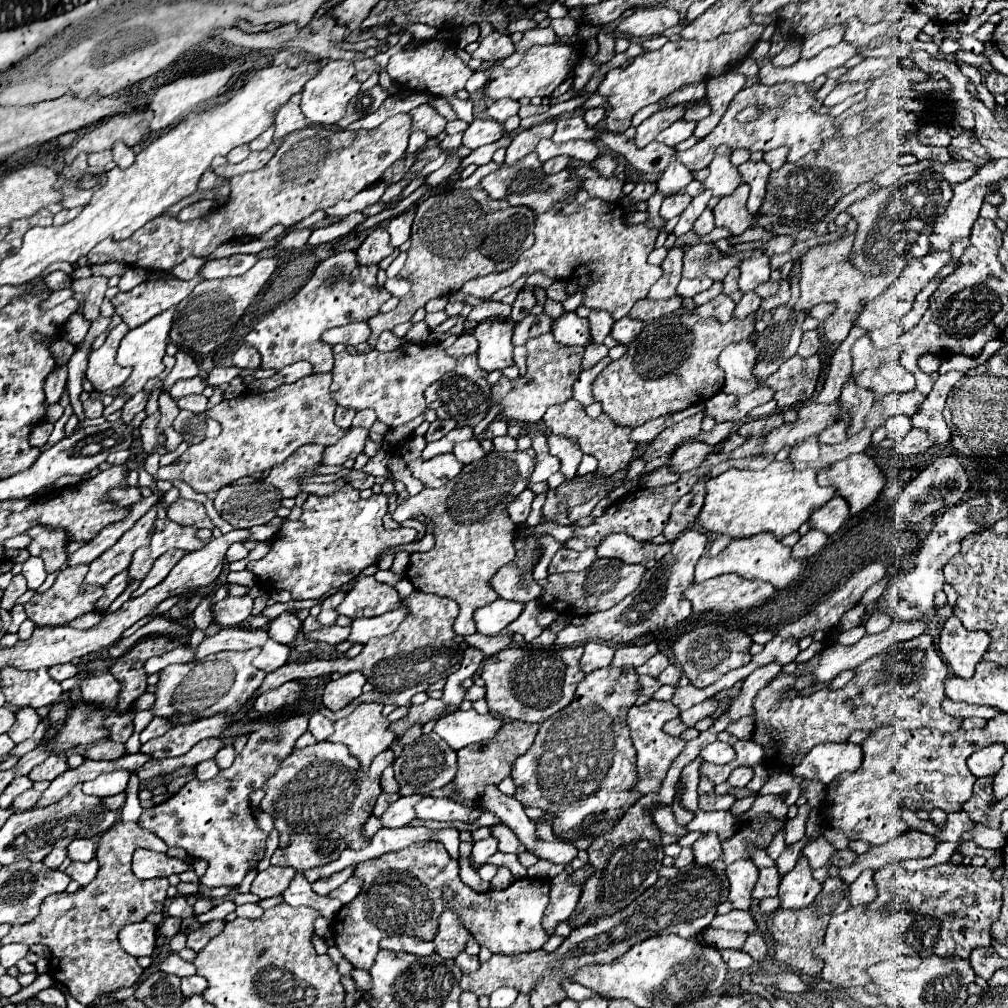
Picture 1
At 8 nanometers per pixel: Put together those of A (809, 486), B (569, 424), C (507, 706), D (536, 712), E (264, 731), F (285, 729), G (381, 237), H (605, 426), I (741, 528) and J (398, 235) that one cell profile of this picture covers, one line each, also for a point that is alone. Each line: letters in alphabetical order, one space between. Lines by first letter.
A I
B H
C D
E F
G
J

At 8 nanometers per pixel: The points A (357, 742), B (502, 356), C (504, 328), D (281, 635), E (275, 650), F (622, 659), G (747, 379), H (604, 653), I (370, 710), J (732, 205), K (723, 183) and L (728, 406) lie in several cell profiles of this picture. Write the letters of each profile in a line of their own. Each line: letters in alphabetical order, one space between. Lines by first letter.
A I
B C
D
E
F
G
H
J
K
L

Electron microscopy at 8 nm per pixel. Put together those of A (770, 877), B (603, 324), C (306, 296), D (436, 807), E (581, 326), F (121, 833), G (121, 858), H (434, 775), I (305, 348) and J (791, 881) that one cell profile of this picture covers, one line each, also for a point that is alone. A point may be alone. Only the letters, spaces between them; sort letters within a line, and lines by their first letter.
A
B
C I
D
E
F G
H
J

